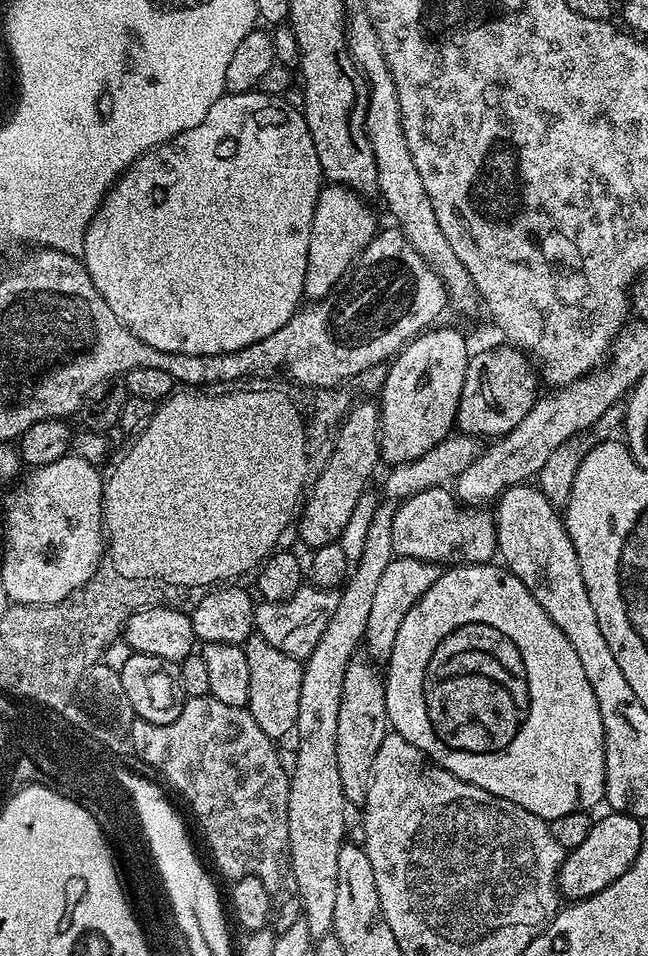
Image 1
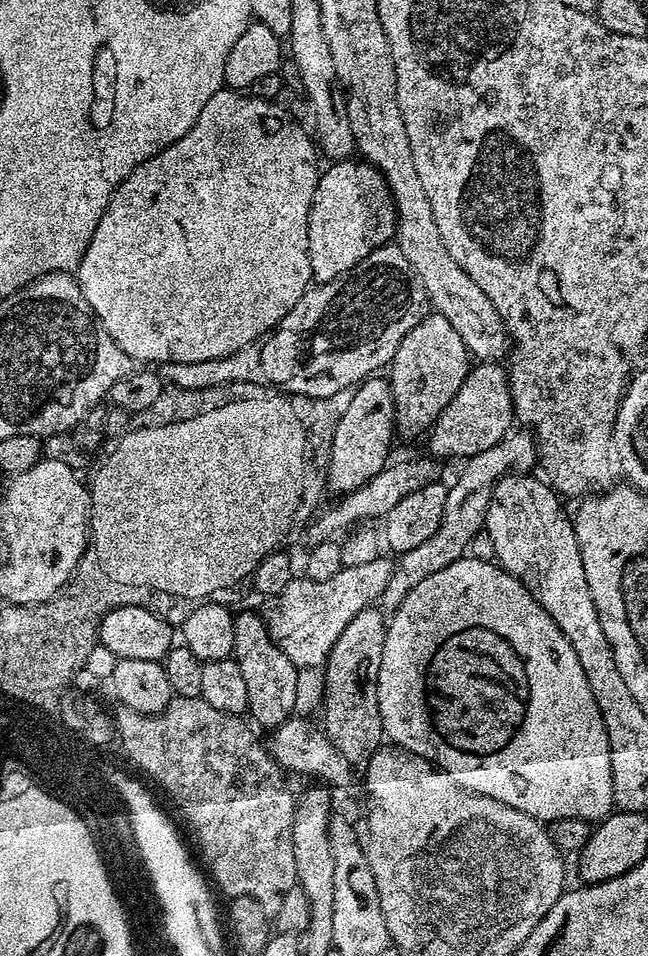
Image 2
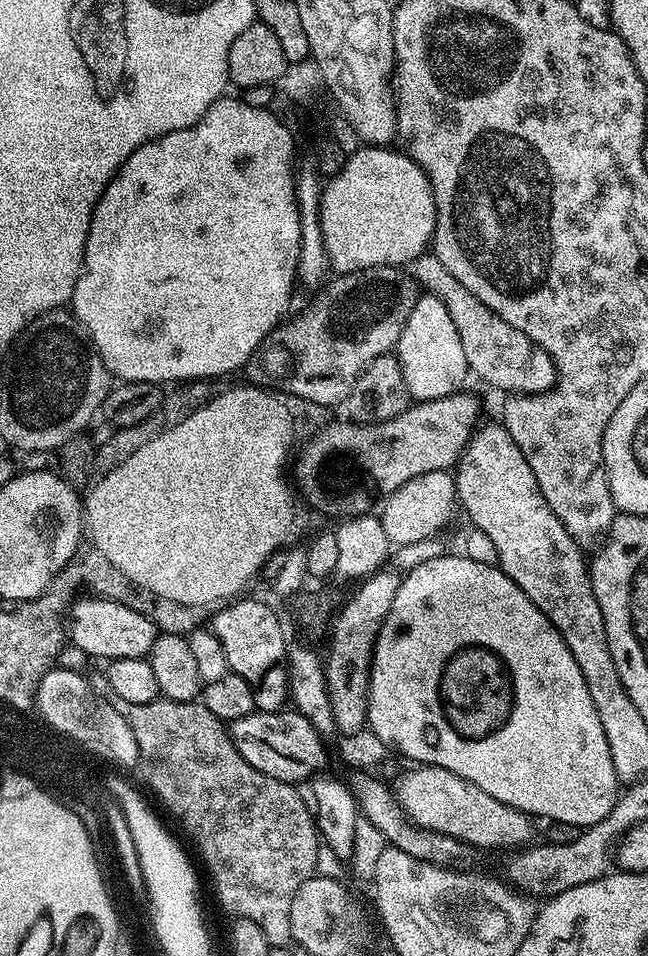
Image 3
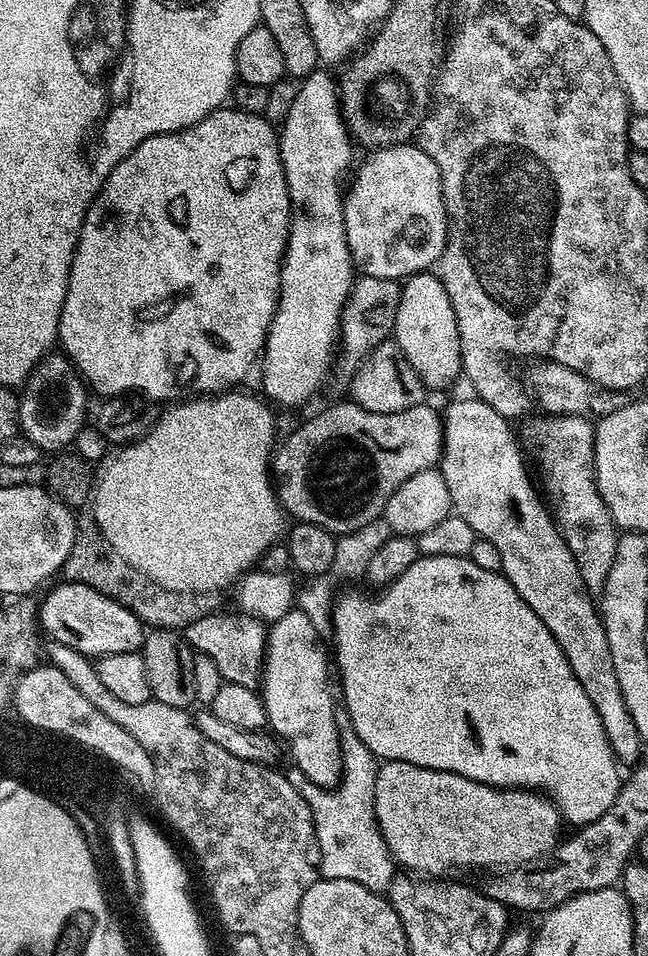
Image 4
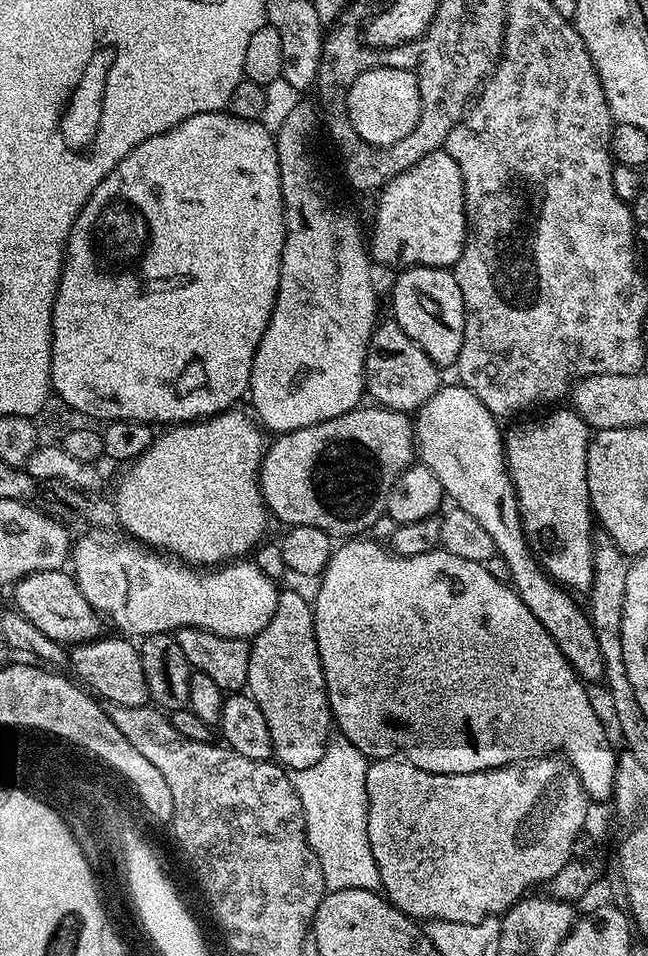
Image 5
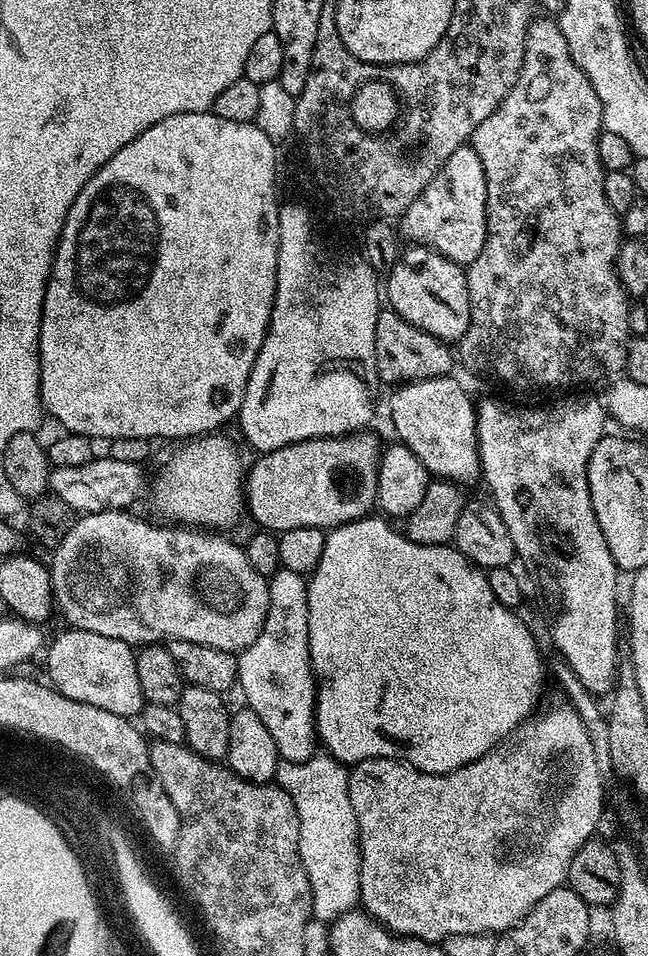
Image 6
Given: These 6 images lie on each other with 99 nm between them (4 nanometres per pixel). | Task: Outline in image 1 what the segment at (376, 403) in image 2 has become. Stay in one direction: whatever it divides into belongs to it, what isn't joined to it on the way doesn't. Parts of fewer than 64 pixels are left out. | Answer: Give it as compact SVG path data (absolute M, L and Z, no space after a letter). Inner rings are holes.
M375 403L359 404L344 417L340 433L336 436L334 450L328 461L317 471L320 473L317 474L316 481L313 484L311 481L310 491L307 493L308 501L307 496L303 501L298 524L300 520L300 540L308 550L339 541L342 530L346 530L346 522L350 522L350 514L354 514L358 498L362 498L362 494L369 487L368 479L371 478L376 463L381 463L380 409Z

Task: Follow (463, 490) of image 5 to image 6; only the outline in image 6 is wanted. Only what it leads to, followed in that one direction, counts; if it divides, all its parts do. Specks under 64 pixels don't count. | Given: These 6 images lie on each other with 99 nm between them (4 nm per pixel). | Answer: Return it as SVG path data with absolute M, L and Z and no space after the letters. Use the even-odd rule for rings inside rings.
M455 375L410 380L391 389L388 416L392 419L395 439L405 444L426 466L426 470L442 480L469 486L481 479L480 455L476 445L476 404L455 380Z

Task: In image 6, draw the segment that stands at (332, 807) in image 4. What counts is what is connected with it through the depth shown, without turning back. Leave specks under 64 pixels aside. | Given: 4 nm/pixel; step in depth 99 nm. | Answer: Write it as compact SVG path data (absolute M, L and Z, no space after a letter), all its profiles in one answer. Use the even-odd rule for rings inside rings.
M327 754L311 756L299 766L282 766L275 783L290 794L298 810L298 854L310 878L312 914L317 920L331 922L357 907L360 899L360 835L354 806L350 806L349 769Z

